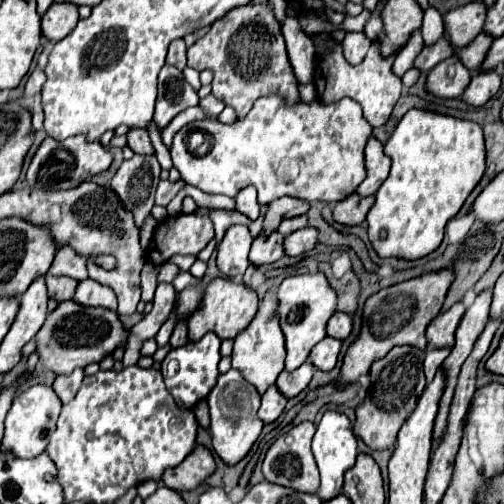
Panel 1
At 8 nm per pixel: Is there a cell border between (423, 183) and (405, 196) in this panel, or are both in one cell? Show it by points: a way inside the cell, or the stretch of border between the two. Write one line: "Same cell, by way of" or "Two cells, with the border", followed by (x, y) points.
Same cell, by way of (414, 187)

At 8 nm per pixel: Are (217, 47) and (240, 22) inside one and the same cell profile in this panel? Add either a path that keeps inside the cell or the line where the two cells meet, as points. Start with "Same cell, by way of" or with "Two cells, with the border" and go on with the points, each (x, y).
Same cell, by way of (226, 34)

